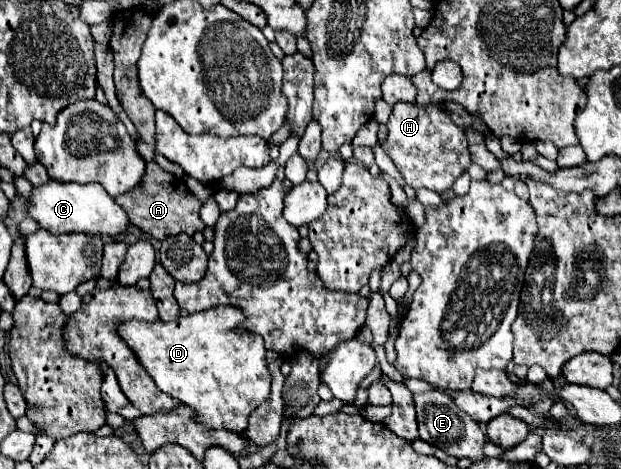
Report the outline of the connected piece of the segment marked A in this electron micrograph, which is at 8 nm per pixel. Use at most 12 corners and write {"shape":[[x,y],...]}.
{"shape":[[147,164],[117,196],[155,240],[205,230],[203,202],[181,178]]}

